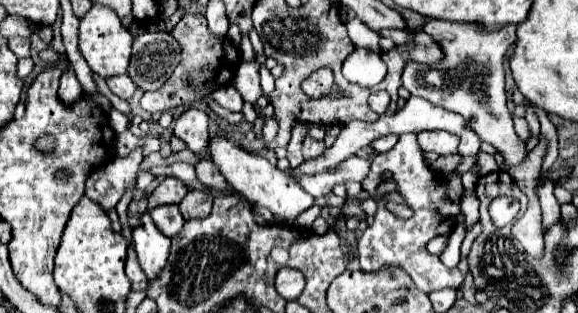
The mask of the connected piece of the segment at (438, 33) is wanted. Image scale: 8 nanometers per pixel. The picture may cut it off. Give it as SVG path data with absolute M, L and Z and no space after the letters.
M436 19L426 23L424 31L444 49L444 61L434 65L408 61L402 71L404 87L416 97L424 97L438 107L462 115L468 127L472 127L482 141L494 145L502 153L502 171L510 171L512 167L524 163L528 151L526 143L516 135L512 115L506 109L502 65L508 47L516 41L516 25L508 23L508 27L500 27L500 31L480 31L480 27L472 27L470 23L448 23Z

